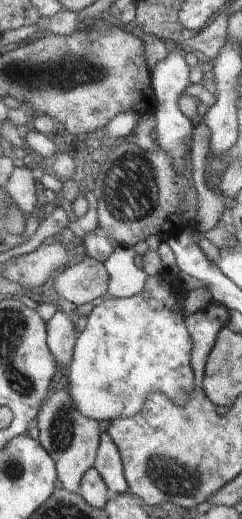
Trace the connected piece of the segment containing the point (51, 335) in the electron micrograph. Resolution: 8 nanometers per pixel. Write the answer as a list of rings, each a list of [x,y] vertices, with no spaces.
[[[57,309],[55,315],[48,321],[48,344],[63,367],[64,375],[67,375],[69,364],[72,363],[73,345],[76,345],[75,337],[77,335],[73,329],[73,321],[65,315],[64,311]]]

